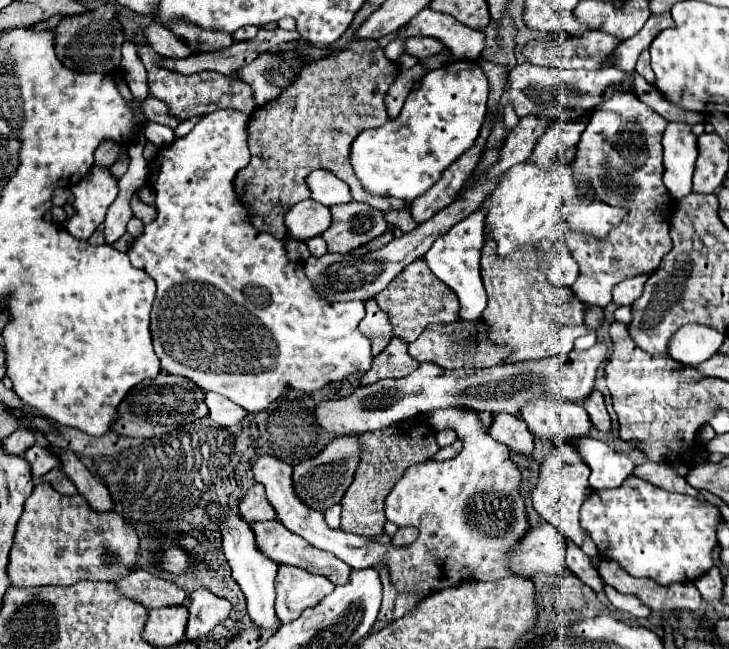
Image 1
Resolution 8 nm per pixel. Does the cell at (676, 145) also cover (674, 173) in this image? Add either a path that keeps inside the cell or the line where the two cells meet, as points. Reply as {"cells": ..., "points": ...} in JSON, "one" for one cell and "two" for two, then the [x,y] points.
{"cells":"one","points":[[682,159]]}

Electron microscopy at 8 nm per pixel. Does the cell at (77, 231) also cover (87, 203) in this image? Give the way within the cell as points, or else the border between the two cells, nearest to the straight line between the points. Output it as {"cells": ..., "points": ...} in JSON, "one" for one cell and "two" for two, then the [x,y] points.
{"cells":"one","points":[[75,230],[81,221]]}

